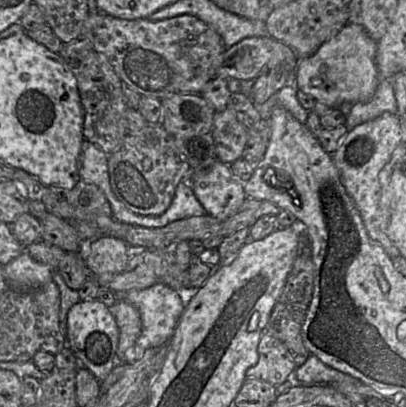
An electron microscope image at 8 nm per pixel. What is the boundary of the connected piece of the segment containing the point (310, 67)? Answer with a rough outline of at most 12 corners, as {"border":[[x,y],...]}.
{"border":[[348,22],[294,70],[329,107],[366,102],[379,83],[377,42]]}

